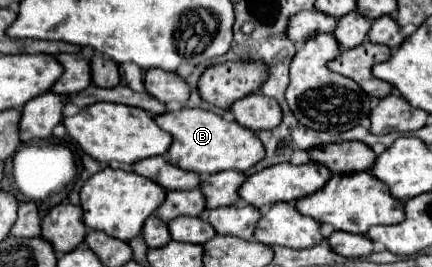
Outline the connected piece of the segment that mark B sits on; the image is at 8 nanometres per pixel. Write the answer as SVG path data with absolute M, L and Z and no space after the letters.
M181 108L177 112L153 116L153 120L159 124L159 128L167 130L173 136L173 142L165 154L167 162L171 162L177 168L197 172L201 176L223 170L247 172L265 156L265 148L261 146L255 132L239 126L237 122L227 122L209 110Z

